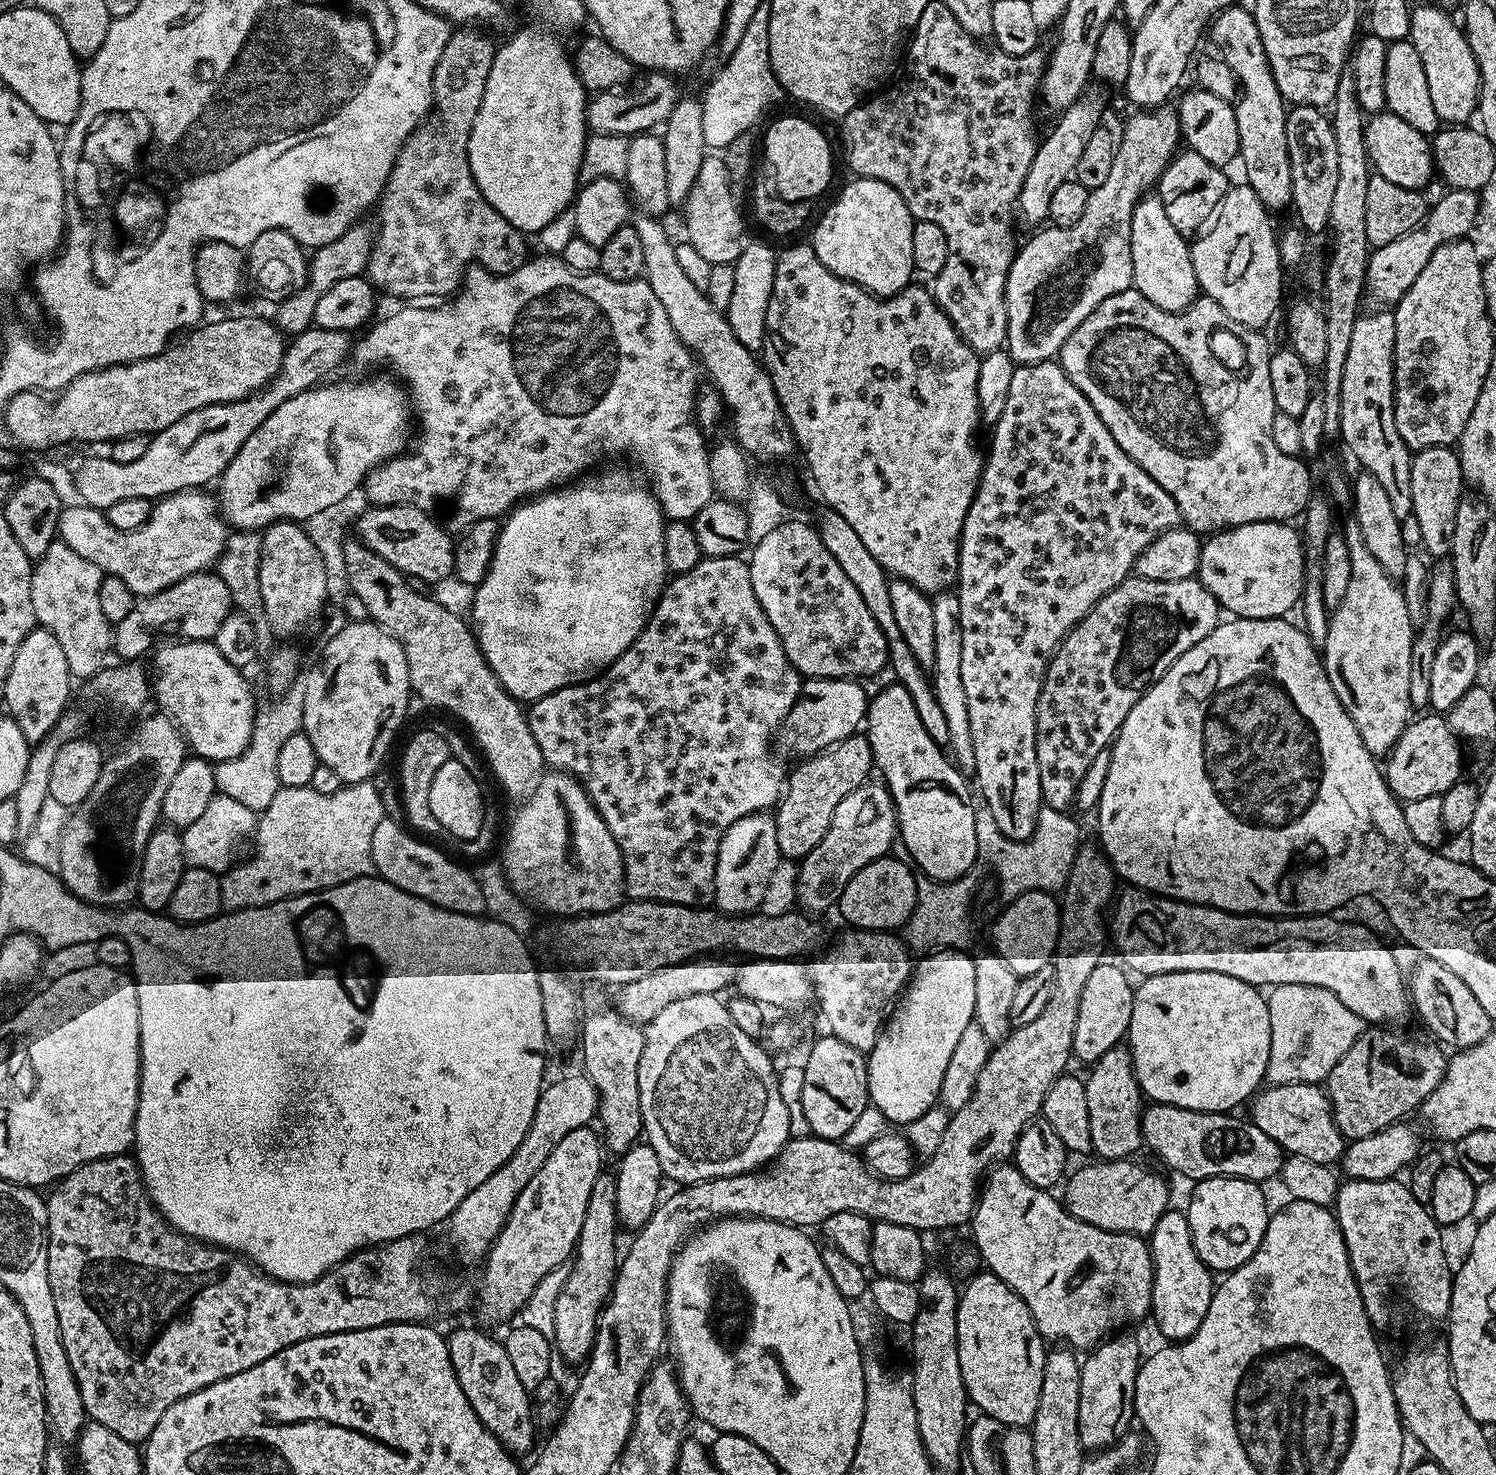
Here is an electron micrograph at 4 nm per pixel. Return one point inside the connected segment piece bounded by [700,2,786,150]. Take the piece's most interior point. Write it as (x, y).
(746, 86)

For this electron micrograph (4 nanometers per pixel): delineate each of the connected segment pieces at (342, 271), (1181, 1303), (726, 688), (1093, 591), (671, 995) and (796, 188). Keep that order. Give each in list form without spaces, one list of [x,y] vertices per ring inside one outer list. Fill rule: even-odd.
[[[357,222],[351,228],[345,230],[342,238],[334,238],[334,242],[315,249],[311,253],[308,262],[308,281],[306,286],[302,286],[302,290],[298,294],[294,294],[280,304],[280,309],[275,318],[275,323],[280,331],[285,334],[295,334],[313,327],[314,310],[318,310],[318,301],[321,300],[322,296],[336,282],[340,282],[344,278],[363,277],[367,273],[373,239],[373,229],[369,225],[367,228],[364,222]]]
[[[1169,1210],[1158,1218],[1158,1226],[1154,1226],[1150,1234],[1150,1247],[1154,1270],[1151,1319],[1156,1319],[1156,1328],[1165,1336],[1165,1341],[1186,1340],[1202,1326],[1202,1318],[1206,1318],[1206,1310],[1210,1310],[1213,1273],[1194,1250],[1188,1218],[1183,1211]]]
[[[704,556],[698,566],[694,566],[694,570],[673,575],[667,581],[656,601],[652,617],[648,619],[640,636],[609,668],[583,684],[571,684],[531,701],[526,715],[534,734],[534,742],[538,742],[542,750],[545,765],[549,769],[563,770],[575,776],[592,799],[598,814],[602,814],[624,863],[627,895],[632,900],[656,900],[659,904],[681,904],[687,908],[698,908],[713,903],[718,850],[726,830],[730,830],[730,826],[738,822],[738,818],[746,818],[751,812],[768,812],[780,803],[786,787],[786,767],[776,757],[774,737],[779,733],[780,723],[786,718],[786,714],[790,714],[794,702],[799,698],[801,683],[800,673],[790,662],[774,626],[770,626],[770,618],[766,618],[754,594],[748,560],[740,556]]]
[[[1055,359],[1016,367],[1014,378],[1010,378],[1010,394],[1006,397],[1002,418],[998,418],[991,432],[992,445],[986,448],[987,456],[980,475],[980,484],[970,502],[970,510],[966,514],[960,535],[960,565],[956,584],[962,622],[962,686],[966,690],[966,710],[970,710],[970,738],[974,742],[976,767],[974,779],[984,795],[984,804],[992,815],[989,816],[991,823],[998,826],[1006,839],[1025,841],[1034,834],[1042,807],[1042,801],[1036,796],[1036,788],[1040,784],[1036,753],[1036,707],[1048,663],[1067,632],[1078,622],[1082,622],[1082,618],[1090,614],[1090,610],[1096,607],[1103,596],[1110,594],[1110,590],[1114,590],[1123,580],[1133,575],[1136,559],[1148,549],[1150,542],[1177,527],[1181,519],[1174,498],[1170,498],[1170,494],[1166,494],[1166,490],[1162,490],[1162,486],[1158,486],[1158,482],[1154,482],[1154,478],[1150,478],[1150,474],[1146,474],[1146,470],[1142,470],[1142,466],[1138,466],[1138,462],[1134,462],[1134,458],[1130,458],[1130,454],[1126,454],[1126,450],[1118,446],[1118,442],[1114,442],[1114,434],[1110,434],[1110,430],[1106,430],[1106,422],[1098,418],[1098,410],[1090,406],[1086,394],[1082,394],[1082,390],[1078,390],[1078,386],[1070,382],[1070,378]]]
[[[697,958],[674,966],[662,966],[662,970],[654,970],[654,974],[646,974],[646,978],[638,978],[629,984],[621,984],[618,988],[620,1001],[617,999],[614,1007],[630,1022],[647,1026],[651,1020],[658,1018],[658,1014],[662,1010],[666,1010],[666,1006],[670,1006],[670,1002],[678,1002],[678,998],[690,998],[690,994],[710,994],[715,996],[723,993],[723,988],[731,989],[735,985],[738,968],[735,963],[732,965],[730,961],[720,959],[724,958]]]
[[[784,116],[776,120],[768,128],[764,140],[762,136],[762,152],[768,155],[768,164],[776,175],[774,187],[778,195],[787,200],[815,201],[815,196],[820,196],[828,188],[832,180],[832,144],[824,137],[824,132],[816,124],[803,120],[800,116]]]

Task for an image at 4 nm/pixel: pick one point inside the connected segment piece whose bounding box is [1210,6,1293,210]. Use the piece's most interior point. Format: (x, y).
(1261, 110)

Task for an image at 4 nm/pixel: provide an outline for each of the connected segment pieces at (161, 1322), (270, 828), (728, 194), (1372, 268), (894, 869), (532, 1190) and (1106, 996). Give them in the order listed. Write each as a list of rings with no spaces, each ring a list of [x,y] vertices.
[[[125,1154],[122,1156],[111,1156],[110,1158],[98,1158],[94,1162],[86,1162],[82,1166],[75,1168],[72,1173],[65,1176],[51,1189],[52,1193],[47,1193],[46,1203],[48,1206],[48,1281],[50,1282],[50,1294],[54,1294],[54,1310],[58,1312],[58,1330],[62,1336],[62,1346],[66,1350],[66,1358],[70,1362],[70,1370],[74,1370],[74,1378],[78,1386],[78,1394],[82,1394],[82,1406],[84,1407],[85,1417],[94,1423],[101,1423],[109,1430],[114,1430],[115,1434],[124,1438],[126,1442],[130,1442],[137,1446],[143,1445],[150,1438],[150,1434],[154,1430],[154,1426],[158,1426],[158,1418],[162,1418],[162,1414],[166,1414],[166,1410],[174,1402],[178,1402],[182,1398],[186,1398],[190,1394],[194,1394],[198,1390],[202,1390],[206,1386],[210,1386],[214,1382],[218,1382],[222,1378],[230,1378],[234,1374],[242,1374],[242,1370],[250,1370],[250,1366],[258,1366],[258,1362],[266,1362],[266,1358],[270,1358],[274,1354],[278,1354],[282,1350],[286,1350],[286,1346],[294,1346],[298,1342],[302,1342],[306,1338],[318,1338],[325,1336],[331,1332],[353,1332],[354,1330],[366,1330],[374,1326],[382,1326],[383,1324],[411,1324],[413,1322],[428,1322],[431,1321],[431,1316],[436,1316],[444,1308],[444,1303],[448,1300],[448,1308],[452,1312],[456,1312],[459,1308],[464,1308],[468,1304],[468,1296],[462,1289],[456,1288],[448,1296],[448,1276],[432,1261],[432,1256],[428,1253],[428,1244],[424,1241],[423,1235],[417,1234],[414,1236],[403,1236],[397,1240],[391,1240],[385,1244],[374,1244],[367,1248],[363,1248],[361,1252],[356,1252],[352,1256],[348,1256],[340,1264],[336,1264],[326,1274],[322,1274],[314,1282],[309,1284],[287,1284],[281,1280],[275,1280],[273,1276],[268,1276],[266,1273],[257,1268],[250,1260],[245,1260],[243,1256],[229,1252],[226,1248],[218,1248],[214,1244],[206,1244],[203,1240],[197,1240],[190,1236],[184,1236],[179,1230],[172,1227],[160,1211],[153,1204],[152,1199],[148,1197],[148,1189],[144,1186],[144,1181],[140,1174],[140,1166],[136,1163],[131,1155]]]
[[[375,783],[344,784],[334,794],[318,794],[311,786],[307,788],[279,788],[277,794],[271,799],[270,806],[259,813],[256,821],[254,841],[256,840],[256,857],[245,864],[237,863],[220,876],[220,903],[228,912],[241,912],[243,908],[267,908],[269,904],[276,904],[280,900],[289,900],[292,896],[304,896],[307,892],[321,892],[324,888],[333,888],[363,876],[370,876],[376,872],[374,858],[372,857],[372,843],[374,842],[374,826],[386,819],[384,800],[375,788]]]
[[[705,155],[702,162],[702,170],[698,170],[698,178],[690,190],[682,211],[684,211],[684,228],[688,231],[688,236],[686,236],[687,243],[692,244],[694,250],[698,250],[698,254],[702,254],[702,258],[706,258],[706,262],[710,262],[712,265],[735,264],[738,254],[742,254],[746,243],[744,220],[740,217],[740,208],[736,205],[736,200],[732,195],[734,195],[734,189],[732,183],[728,181],[723,155]]]
[[[1445,191],[1445,196],[1437,204],[1429,207],[1428,215],[1424,222],[1414,230],[1402,234],[1402,238],[1394,238],[1386,246],[1371,249],[1368,259],[1367,291],[1376,300],[1381,300],[1381,305],[1395,306],[1400,299],[1414,286],[1418,274],[1426,270],[1426,262],[1430,262],[1430,254],[1438,250],[1446,242],[1463,240],[1471,234],[1471,227],[1478,218],[1480,197],[1474,192]]]
[[[887,854],[870,862],[846,884],[836,910],[849,927],[861,931],[895,931],[912,916],[917,902],[917,875],[907,861],[904,863],[892,857]]]
[[[595,1127],[570,1130],[570,1134],[566,1134],[566,1138],[558,1142],[558,1146],[554,1146],[550,1158],[542,1162],[542,1170],[538,1170],[538,1174],[534,1174],[534,1178],[526,1182],[522,1194],[518,1194],[512,1212],[508,1215],[508,1221],[504,1223],[504,1229],[488,1249],[482,1264],[484,1277],[480,1280],[480,1312],[486,1319],[504,1320],[507,1316],[515,1317],[538,1286],[538,1282],[556,1267],[569,1263],[582,1234],[582,1218],[586,1218],[586,1206],[590,1202],[594,1182],[602,1171],[600,1152],[602,1153],[602,1140]]]
[[[1101,962],[1090,973],[1090,979],[1082,990],[1082,1002],[1078,1005],[1078,1023],[1075,1024],[1072,1035],[1072,1055],[1085,1066],[1095,1064],[1102,1058],[1102,1054],[1106,1054],[1106,1050],[1117,1047],[1128,1034],[1130,1014],[1136,1001],[1134,984],[1133,981],[1128,981],[1129,973],[1117,964]]]

